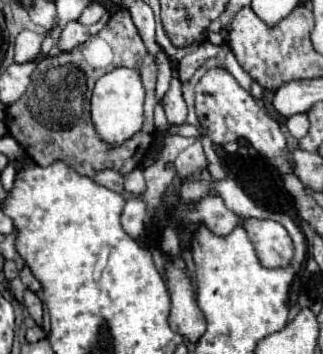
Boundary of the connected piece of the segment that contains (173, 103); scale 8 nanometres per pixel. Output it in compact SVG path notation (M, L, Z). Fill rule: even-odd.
M178 78L170 82L170 94L162 98L162 106L170 124L184 124L186 122L186 104L182 98L182 84Z

